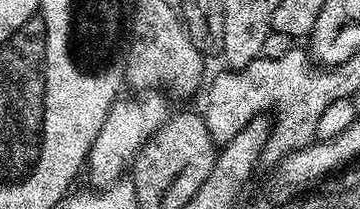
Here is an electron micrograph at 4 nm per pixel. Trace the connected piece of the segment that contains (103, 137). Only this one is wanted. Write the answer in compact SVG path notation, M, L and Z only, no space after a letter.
M144 93L139 97L132 97L136 99L124 99L125 97L117 98L116 102L112 104L112 111L106 117L106 121L102 125L102 129L96 138L96 144L90 149L88 154L88 161L86 164L86 175L92 178L91 186L96 189L103 189L117 183L118 180L125 174L126 168L130 161L136 158L136 155L146 146L152 134L168 122L170 118L170 110L168 111L168 103L163 99L163 94L160 93Z

